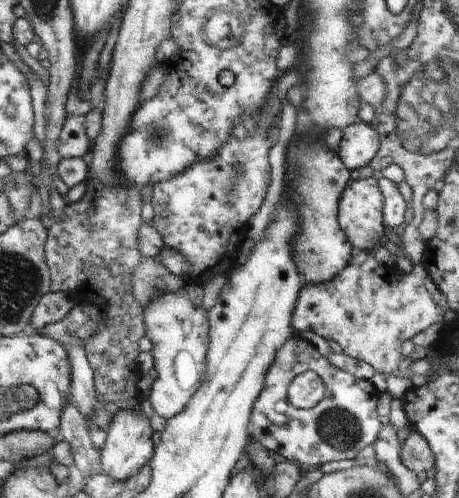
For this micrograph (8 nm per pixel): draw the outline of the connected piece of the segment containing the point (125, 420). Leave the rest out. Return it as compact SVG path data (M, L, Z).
M136 407L120 410L110 423L104 446L100 451L102 474L106 474L120 482L126 482L126 480L135 477L154 454L153 432L145 409L139 411Z

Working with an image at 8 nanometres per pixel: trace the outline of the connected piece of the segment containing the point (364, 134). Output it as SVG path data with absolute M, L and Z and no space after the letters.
M364 120L349 124L342 134L336 151L350 170L365 167L379 151L379 134Z

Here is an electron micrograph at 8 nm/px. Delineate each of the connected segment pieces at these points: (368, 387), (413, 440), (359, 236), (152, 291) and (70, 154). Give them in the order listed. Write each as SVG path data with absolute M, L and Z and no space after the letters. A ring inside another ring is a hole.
M298 334L277 349L265 374L261 393L254 401L248 432L273 455L284 456L302 466L324 466L336 460L355 459L360 450L374 442L382 423L376 413L381 393L370 383L346 373L327 361L318 350ZM306 371L318 373L326 390L324 398L311 409L299 409L287 399L287 388L295 376Z
M411 429L409 433L406 441L401 444L400 458L402 464L416 474L434 468L434 453L430 450L426 439L414 429Z
M377 176L350 181L342 192L339 200L338 222L352 246L358 250L372 250L382 245L391 234L386 230L383 221L383 194L380 190Z
M157 258L140 261L131 278L133 295L143 308L160 293L182 289L186 280L171 273Z
M69 115L64 121L57 147L61 158L88 158L92 141L86 135L86 115Z

